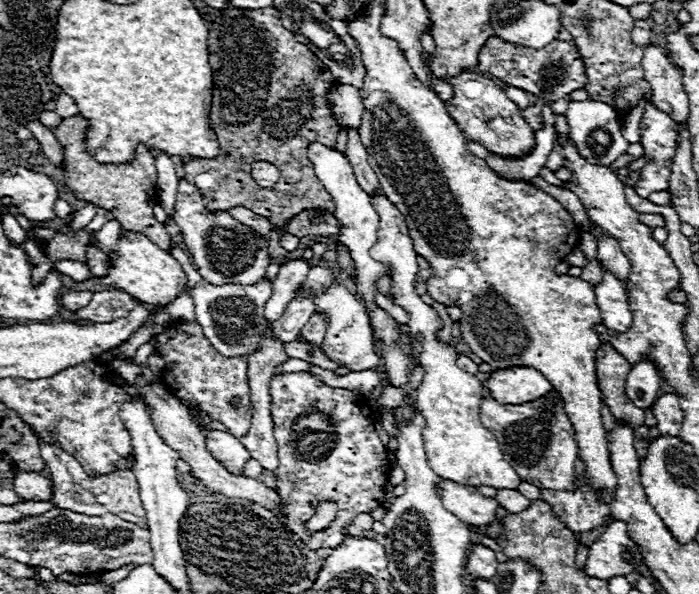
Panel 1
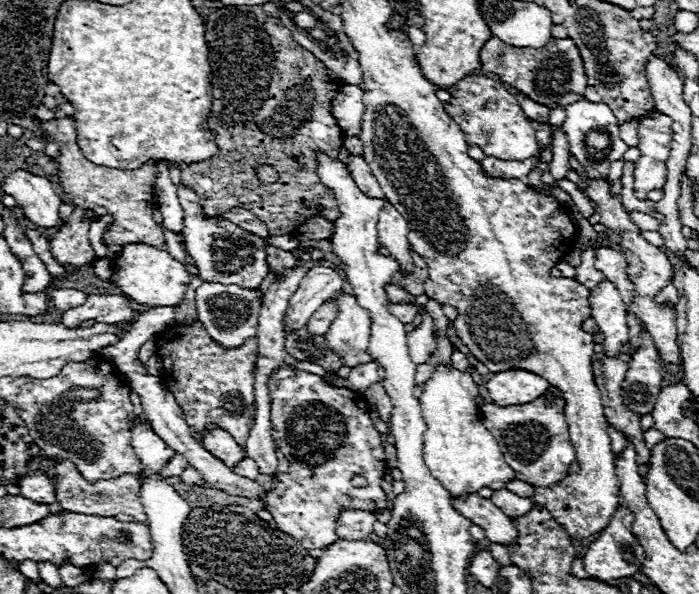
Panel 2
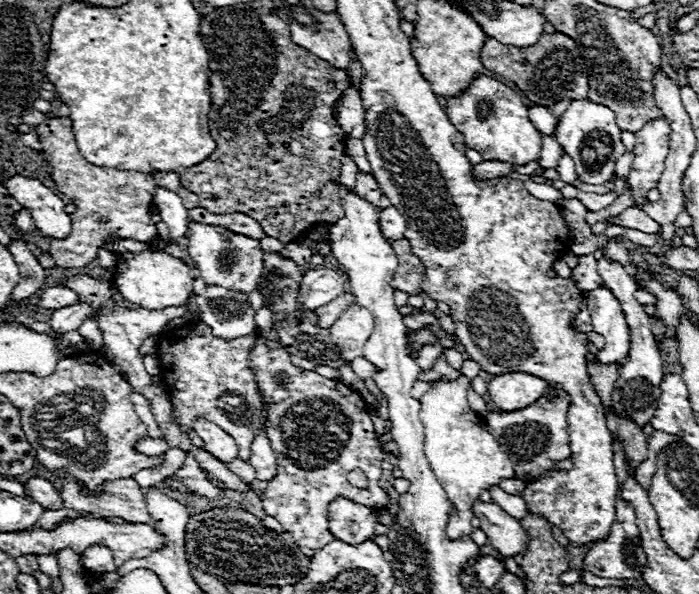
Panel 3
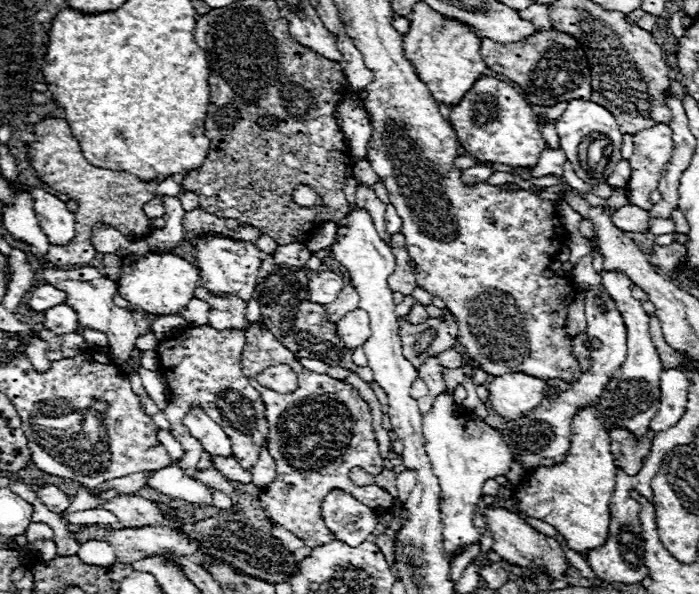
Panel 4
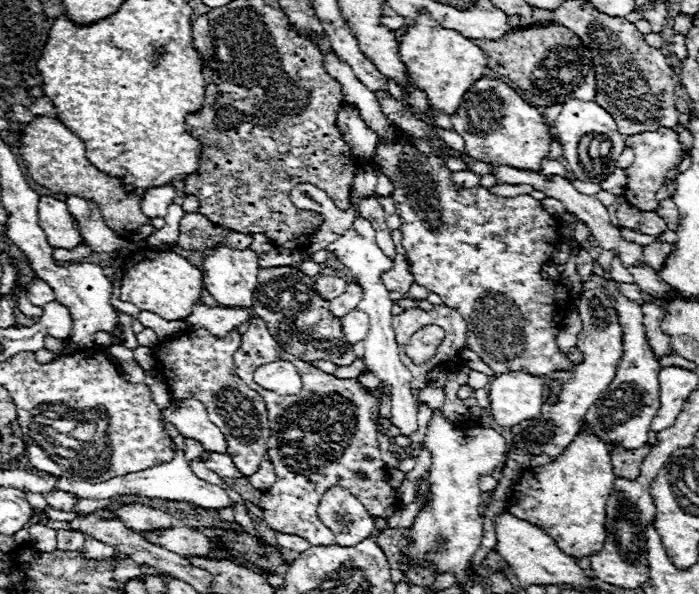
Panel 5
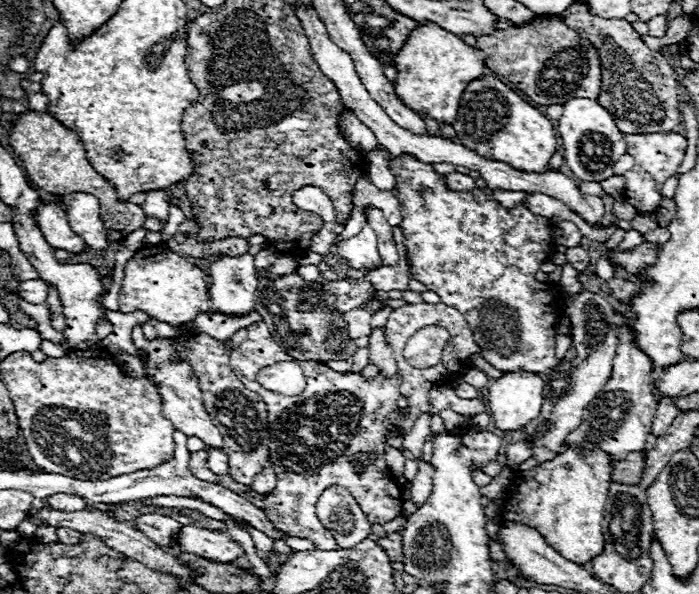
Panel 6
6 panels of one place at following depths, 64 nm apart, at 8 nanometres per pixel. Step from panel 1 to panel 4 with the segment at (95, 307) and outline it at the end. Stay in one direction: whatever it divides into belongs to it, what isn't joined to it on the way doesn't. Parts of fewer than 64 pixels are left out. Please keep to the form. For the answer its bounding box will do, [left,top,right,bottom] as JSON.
[44,304,78,334]

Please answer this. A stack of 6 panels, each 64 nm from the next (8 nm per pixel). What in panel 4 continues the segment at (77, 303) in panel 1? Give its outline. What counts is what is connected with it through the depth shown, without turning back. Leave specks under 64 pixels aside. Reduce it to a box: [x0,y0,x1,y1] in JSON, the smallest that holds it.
[28,284,66,312]

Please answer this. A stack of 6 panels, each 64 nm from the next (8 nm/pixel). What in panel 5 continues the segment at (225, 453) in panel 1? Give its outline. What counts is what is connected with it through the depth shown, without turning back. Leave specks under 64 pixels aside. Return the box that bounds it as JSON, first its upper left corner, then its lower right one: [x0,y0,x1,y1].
[162,398,226,452]

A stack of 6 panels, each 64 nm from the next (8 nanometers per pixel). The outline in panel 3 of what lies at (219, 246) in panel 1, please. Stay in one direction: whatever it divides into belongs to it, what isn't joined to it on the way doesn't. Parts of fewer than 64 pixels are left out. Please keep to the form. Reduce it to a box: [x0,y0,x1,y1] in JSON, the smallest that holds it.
[176,186,264,294]

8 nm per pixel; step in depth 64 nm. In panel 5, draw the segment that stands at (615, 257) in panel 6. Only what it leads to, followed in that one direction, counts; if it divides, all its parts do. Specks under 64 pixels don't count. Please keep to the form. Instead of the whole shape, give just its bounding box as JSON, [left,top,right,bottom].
[642,242,676,270]

